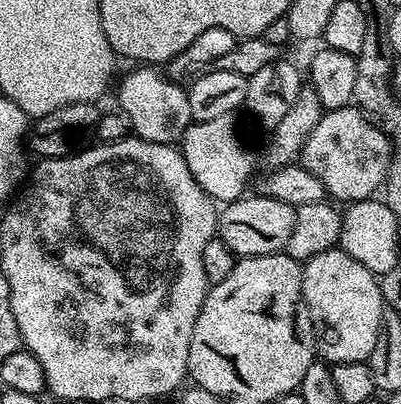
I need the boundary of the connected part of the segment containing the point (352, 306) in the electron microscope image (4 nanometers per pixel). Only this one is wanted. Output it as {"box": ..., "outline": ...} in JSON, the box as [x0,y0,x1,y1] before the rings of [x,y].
{"box":[302,248,384,363],"outline":[[[340,248],[329,250],[328,252],[320,252],[320,256],[312,256],[302,266],[302,299],[306,301],[306,311],[310,313],[310,319],[314,325],[314,336],[316,339],[316,350],[319,355],[327,363],[335,362],[366,362],[370,357],[372,348],[376,348],[376,336],[380,332],[380,324],[382,323],[382,312],[384,309],[384,299],[382,297],[382,288],[379,279],[368,268],[364,268],[364,264],[360,264],[356,260],[352,260],[352,256],[348,256]]]}

